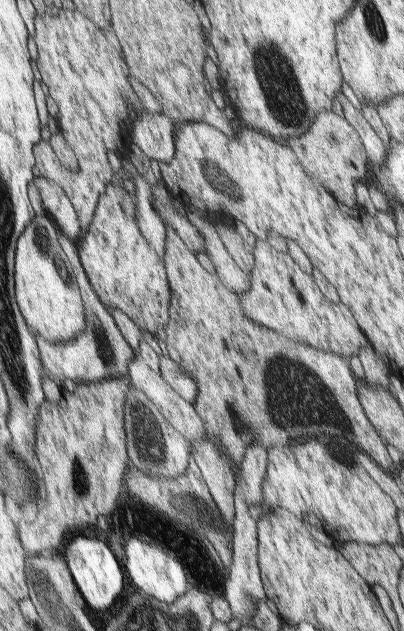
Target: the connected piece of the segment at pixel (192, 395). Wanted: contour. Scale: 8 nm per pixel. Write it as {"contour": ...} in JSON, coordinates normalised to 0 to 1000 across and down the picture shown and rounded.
{"contour":[[[406,556],[396,564],[396,583],[408,602],[470,639],[485,637],[493,624],[488,604]]]}

